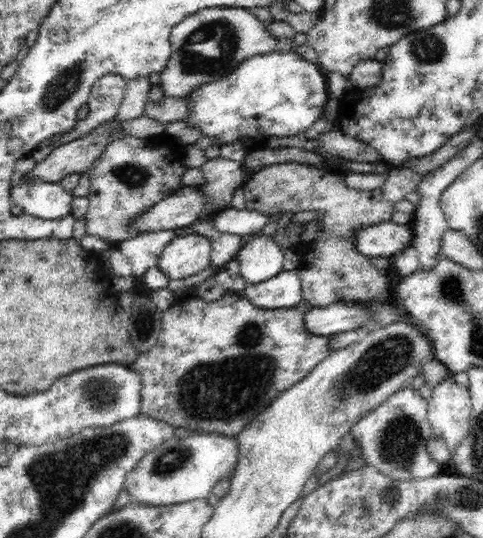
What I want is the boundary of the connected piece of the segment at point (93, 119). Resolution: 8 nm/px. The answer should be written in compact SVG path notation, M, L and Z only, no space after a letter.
M104 74L92 86L88 98L89 115L84 120L79 120L77 126L66 134L54 134L50 140L52 144L38 150L32 150L30 155L36 163L43 161L55 148L62 144L80 138L82 135L94 130L96 126L113 120L118 115L122 104L127 81L117 74Z

